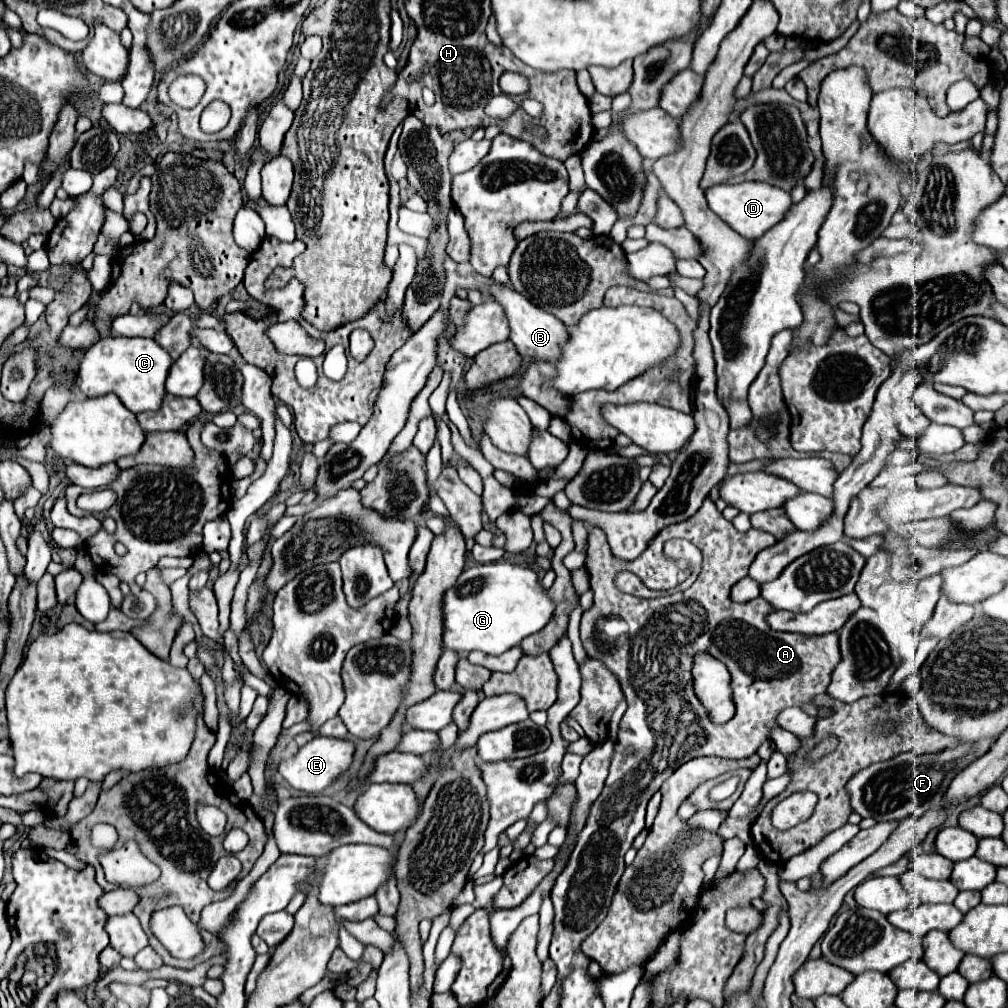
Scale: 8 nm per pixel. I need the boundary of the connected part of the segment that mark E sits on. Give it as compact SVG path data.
M315 736L309 744L305 744L293 758L287 758L279 764L279 774L297 790L317 794L325 790L329 784L333 784L353 762L355 754L355 742L341 740L341 738L327 738L327 736Z

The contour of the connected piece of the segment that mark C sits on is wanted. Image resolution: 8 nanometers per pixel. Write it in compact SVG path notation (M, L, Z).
M109 336L101 338L97 344L87 348L81 368L77 386L85 396L105 396L109 392L115 392L121 402L135 414L145 410L157 410L161 408L165 392L165 378L169 374L169 368L173 364L173 358L169 352L165 352L155 340L151 338L119 338Z

